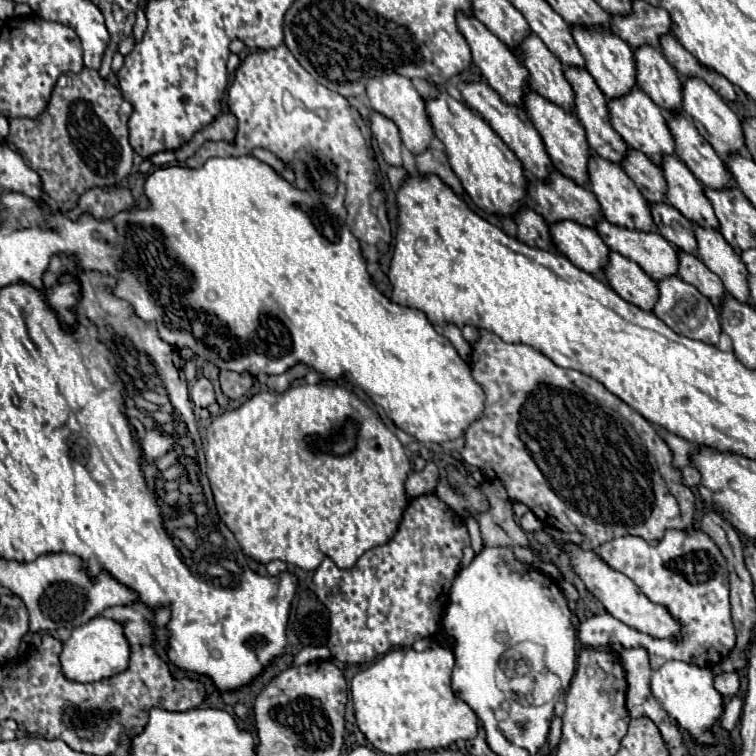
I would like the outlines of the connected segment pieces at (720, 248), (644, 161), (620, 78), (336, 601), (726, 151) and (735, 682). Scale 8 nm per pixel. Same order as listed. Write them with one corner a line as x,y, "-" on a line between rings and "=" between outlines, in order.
693,224
693,234
697,238
699,260
721,278
725,290
731,296
735,296
741,302
747,302
749,300
747,270
743,268
743,262
739,260
737,252
713,228
=
629,148
625,158
621,160
621,168
649,202
663,202
665,180
661,168
653,164
643,152
=
573,24
571,34
577,42
577,48
581,56
585,58
585,68
587,72
595,78
597,86
603,90
607,98
617,98
623,96
635,86
635,60
631,46
623,42
619,36
615,36
609,28
597,28
597,26
581,26
=
435,494
411,498
397,534
389,544
367,550
351,570
339,570
333,560
325,558
313,574
315,594
329,610
329,650
339,662
369,664
393,648
409,648
419,638
433,636
447,608
451,584
461,570
463,548
469,546
469,532
463,520
=
685,78
683,88
681,88
681,96
683,96
681,110
693,120
699,134
713,146
713,150
721,158
727,158
729,154
743,150
745,142
743,142
743,130
741,130
741,122
739,122
737,114
725,104
725,100
705,80
=
719,672
715,674
715,688
723,694
723,696
735,696
739,692
739,674
737,672

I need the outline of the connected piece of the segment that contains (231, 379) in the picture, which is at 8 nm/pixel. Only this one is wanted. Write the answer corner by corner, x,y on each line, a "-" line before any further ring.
221,372
221,388
229,398
241,398
253,384
253,376
249,374
235,374
235,372

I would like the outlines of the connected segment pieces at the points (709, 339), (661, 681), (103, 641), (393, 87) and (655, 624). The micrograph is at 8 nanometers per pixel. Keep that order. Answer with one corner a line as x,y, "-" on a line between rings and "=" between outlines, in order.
667,276
657,280
657,290
659,290
659,298
653,312
673,332
679,332
681,336
691,336
693,340
703,340
707,344
719,342
721,326
717,318
717,308
711,304
711,300
707,300
707,296
703,296
695,286
683,282
679,276
=
671,660
653,674
651,692
659,700
659,704
667,710
667,714
677,720
679,728
683,728
697,744
705,744
705,746
719,744
713,726
723,714
723,698
713,688
713,674
709,668
699,668
695,664
=
97,616
91,618
87,624
73,630
69,640
63,644
63,652
59,656
61,660
61,672
67,676
67,680
75,682
97,682
109,676
115,676
127,668
129,662
129,644
123,636
121,624
115,620
=
383,74
383,76
375,76
367,82
367,96
371,102
371,108
383,116
387,116
389,120
393,120
401,132
401,140
405,144
407,150
411,150
413,154
421,154
423,150
427,150
431,138
433,138
433,128
429,124
429,118
425,114
425,106
423,106
423,98
419,96
419,92
413,88
411,80
399,74
=
565,544
565,550
571,556
573,570
579,574
579,578
585,582
587,590
607,608
607,612
611,616
615,616
617,620
625,622
627,626
631,626
635,630
655,636
659,640
663,640
663,638
681,640
679,622
667,612
667,608
663,608
663,604
655,604
655,602
647,600
647,596
643,596
643,592
639,592
639,588
625,574
609,568
601,558
597,558
593,552
581,550
577,544

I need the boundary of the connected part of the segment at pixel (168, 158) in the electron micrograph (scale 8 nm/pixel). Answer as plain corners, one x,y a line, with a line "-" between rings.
172,151
158,152
154,154
150,159
152,160
152,163
157,167
176,164
176,157

